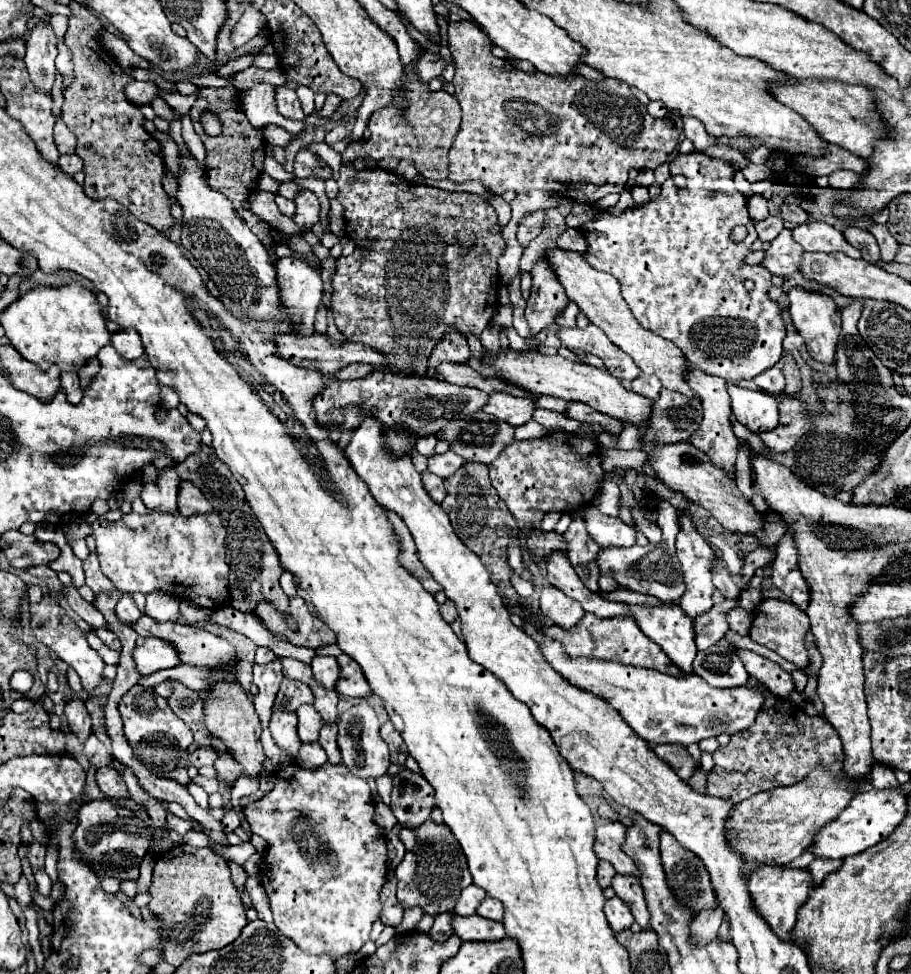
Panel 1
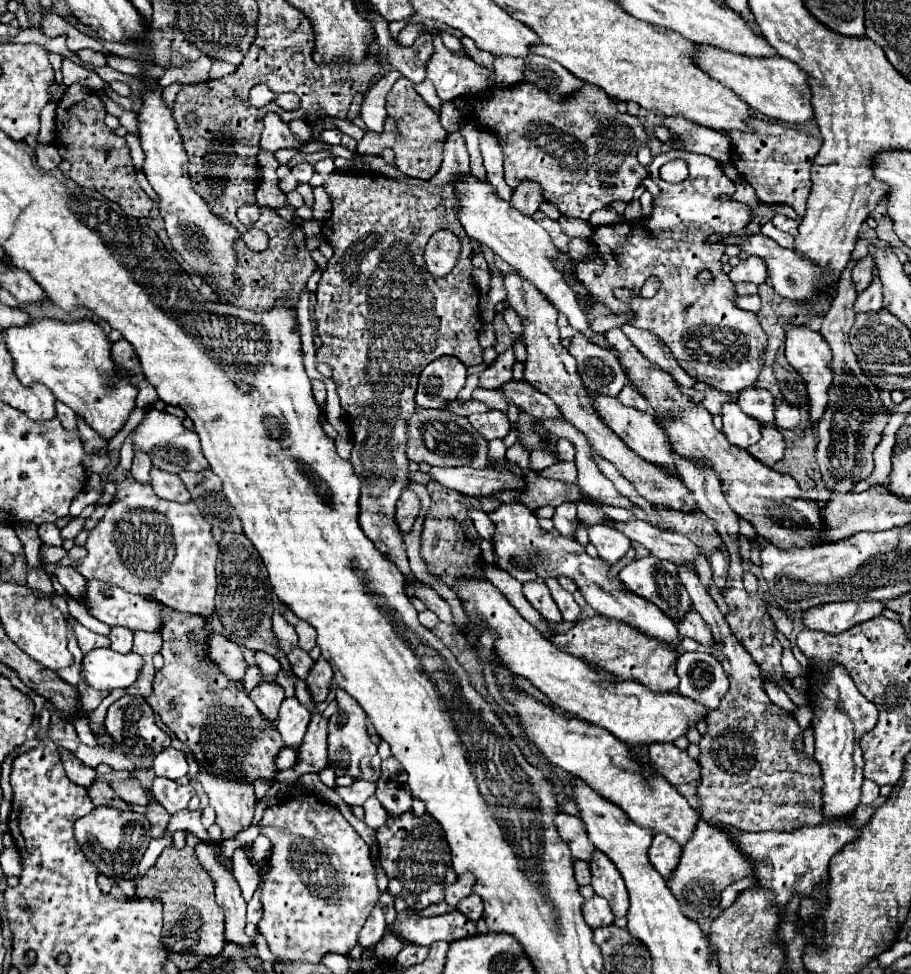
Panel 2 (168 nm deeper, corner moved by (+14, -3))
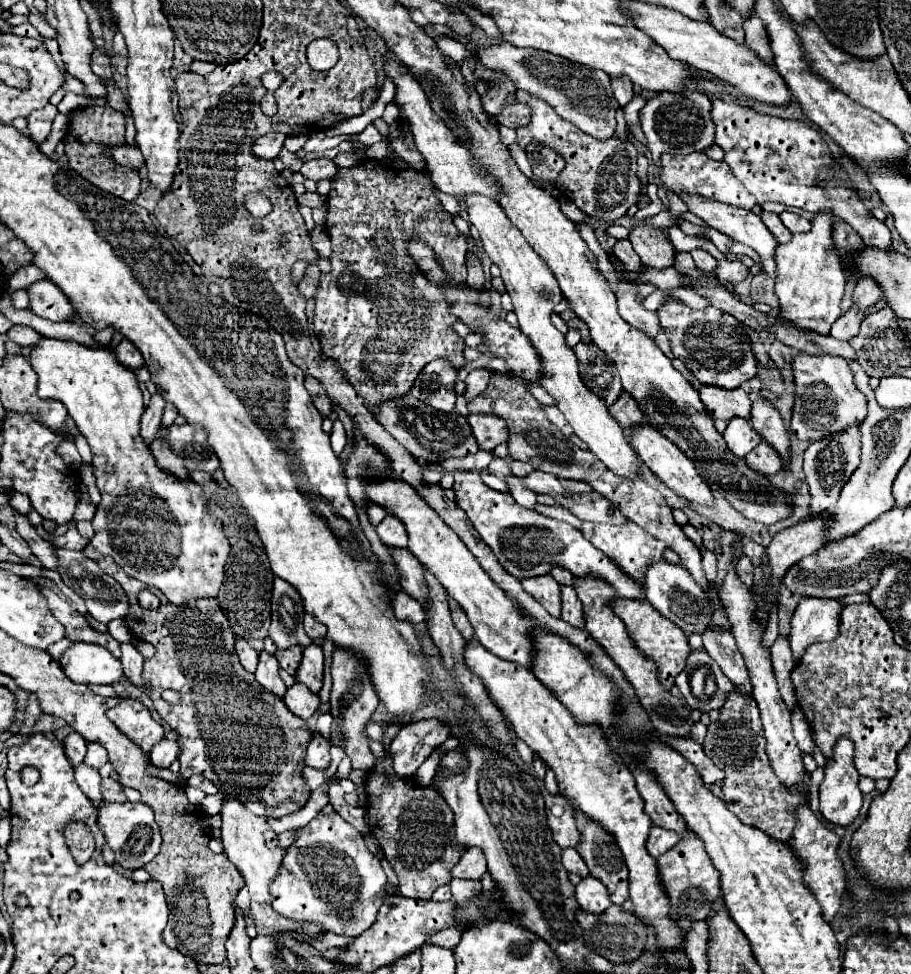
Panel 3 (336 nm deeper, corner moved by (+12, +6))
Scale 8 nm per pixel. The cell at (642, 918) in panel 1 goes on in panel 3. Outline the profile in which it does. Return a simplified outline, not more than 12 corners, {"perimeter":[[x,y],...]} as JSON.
{"perimeter":[[575,812],[591,876],[611,902],[629,898],[621,850],[601,826]]}

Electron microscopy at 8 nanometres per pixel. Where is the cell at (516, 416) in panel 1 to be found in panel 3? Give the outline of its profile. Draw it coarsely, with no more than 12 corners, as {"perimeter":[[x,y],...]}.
{"perimeter":[[469,414],[481,450],[507,442],[507,424],[499,416]]}

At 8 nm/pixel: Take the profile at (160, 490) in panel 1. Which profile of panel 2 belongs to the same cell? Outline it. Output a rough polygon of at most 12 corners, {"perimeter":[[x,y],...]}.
{"perimeter":[[135,451],[133,477],[149,483],[151,457],[143,451]]}

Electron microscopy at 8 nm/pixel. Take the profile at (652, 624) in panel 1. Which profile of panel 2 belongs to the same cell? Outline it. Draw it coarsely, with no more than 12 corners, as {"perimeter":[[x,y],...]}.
{"perimeter":[[521,503],[489,517],[519,583],[569,577],[603,617],[679,645],[675,623]]}

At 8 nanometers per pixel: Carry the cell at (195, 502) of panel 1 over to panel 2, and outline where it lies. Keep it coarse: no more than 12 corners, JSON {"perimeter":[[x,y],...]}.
{"perimeter":[[151,469],[151,487],[161,499],[189,503],[179,475]]}

